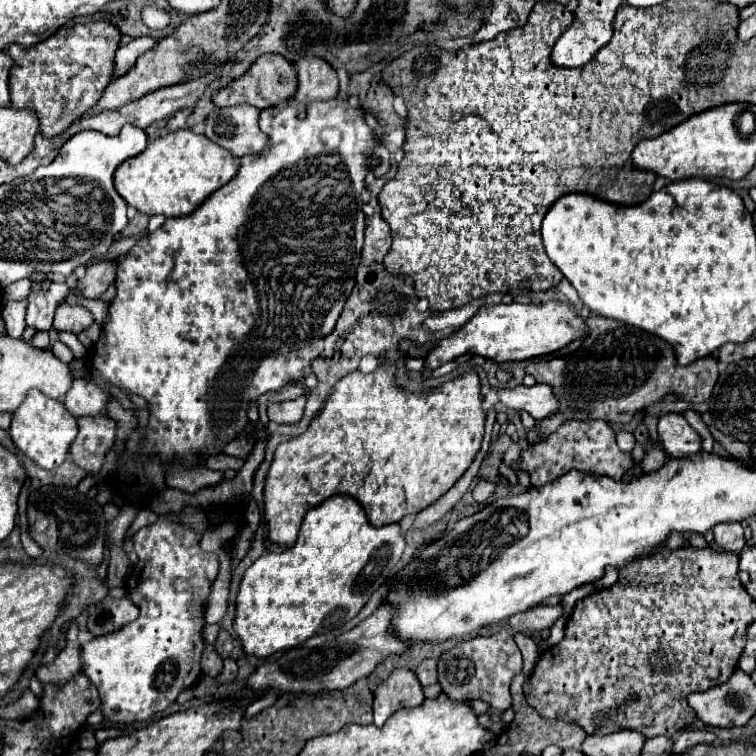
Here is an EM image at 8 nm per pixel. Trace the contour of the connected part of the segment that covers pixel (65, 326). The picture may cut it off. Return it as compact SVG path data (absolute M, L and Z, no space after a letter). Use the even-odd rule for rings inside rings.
M63 304L55 312L53 330L55 332L73 332L73 334L79 334L91 322L93 322L93 314L87 308L77 306L77 304Z

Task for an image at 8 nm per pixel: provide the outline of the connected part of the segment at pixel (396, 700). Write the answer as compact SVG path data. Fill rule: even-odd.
M409 668L393 670L389 678L385 678L375 690L373 700L375 726L381 728L395 710L403 706L419 706L423 700L425 696L415 672L411 672Z

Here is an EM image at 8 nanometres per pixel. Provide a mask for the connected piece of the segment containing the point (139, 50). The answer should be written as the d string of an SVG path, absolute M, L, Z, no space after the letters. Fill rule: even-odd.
M133 38L129 42L123 42L117 48L117 54L115 54L115 74L113 74L113 78L127 74L135 66L137 58L141 54L145 54L151 46L155 46L153 38Z

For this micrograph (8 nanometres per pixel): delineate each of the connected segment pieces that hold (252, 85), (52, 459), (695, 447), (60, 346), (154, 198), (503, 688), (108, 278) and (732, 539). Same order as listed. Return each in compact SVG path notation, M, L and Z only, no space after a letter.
M267 54L255 60L255 64L251 64L251 68L237 80L233 80L231 84L227 84L225 88L221 88L219 92L213 94L213 104L223 108L223 106L235 106L235 104L251 104L259 110L267 108L267 106L275 106L281 104L283 100L291 98L297 90L297 72L293 68L293 64L279 56L279 54Z
M29 390L23 404L13 412L13 422L9 428L9 434L15 442L15 446L27 454L31 460L35 460L41 468L51 470L59 466L67 454L69 446L77 436L77 422L73 414L63 406L61 400L45 396L41 390Z
M667 414L659 420L659 438L667 454L673 458L687 458L701 452L701 436L687 424L681 414Z
M57 340L51 346L51 349L52 349L53 354L65 363L69 364L70 362L74 360L74 355L69 349L69 347L59 340Z
M175 130L175 132L169 132L169 134L149 142L147 148L139 156L125 160L115 170L115 190L121 194L121 198L129 206L133 206L135 210L139 210L147 216L163 214L167 218L173 218L173 216L185 216L185 214L195 212L215 190L219 190L221 186L231 182L235 174L237 174L237 164L229 150L215 146L203 134L195 134L191 130Z
M501 630L491 636L475 636L467 642L457 644L439 658L439 684L449 698L473 698L485 700L493 710L511 708L511 682L521 672L523 658L513 640L513 634Z
M97 260L87 266L85 278L79 282L79 288L85 298L99 298L117 278L117 260Z
M723 522L713 528L715 542L717 546L729 550L729 552L741 552L745 548L745 538L743 538L743 526L739 522Z

